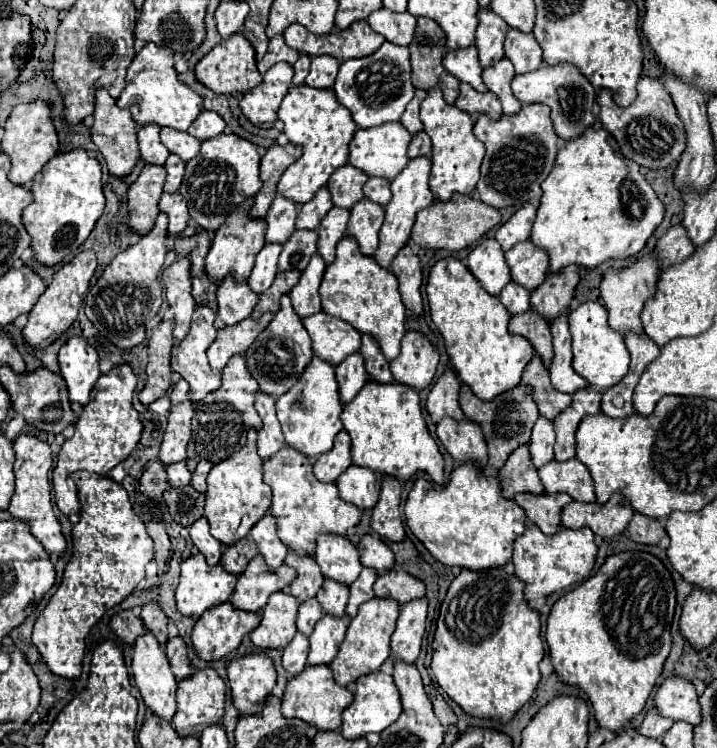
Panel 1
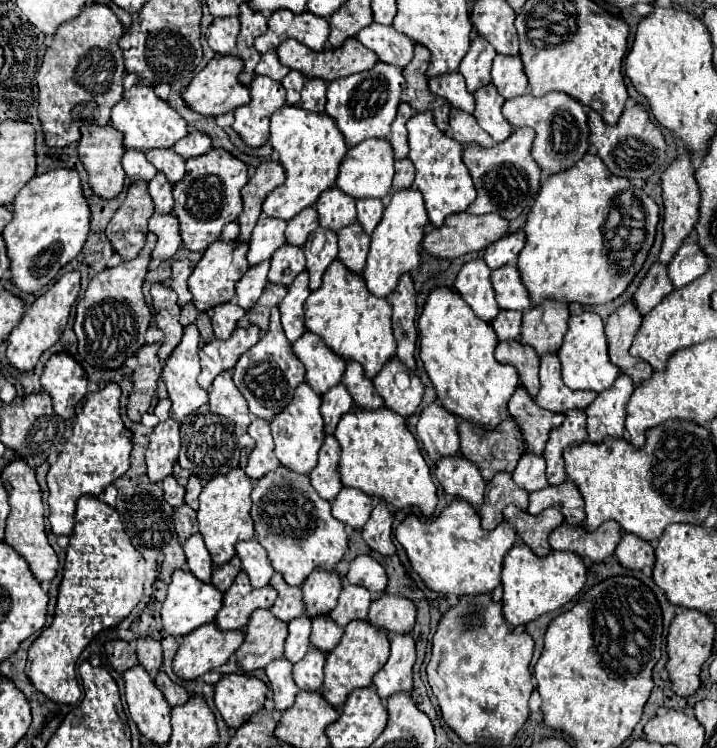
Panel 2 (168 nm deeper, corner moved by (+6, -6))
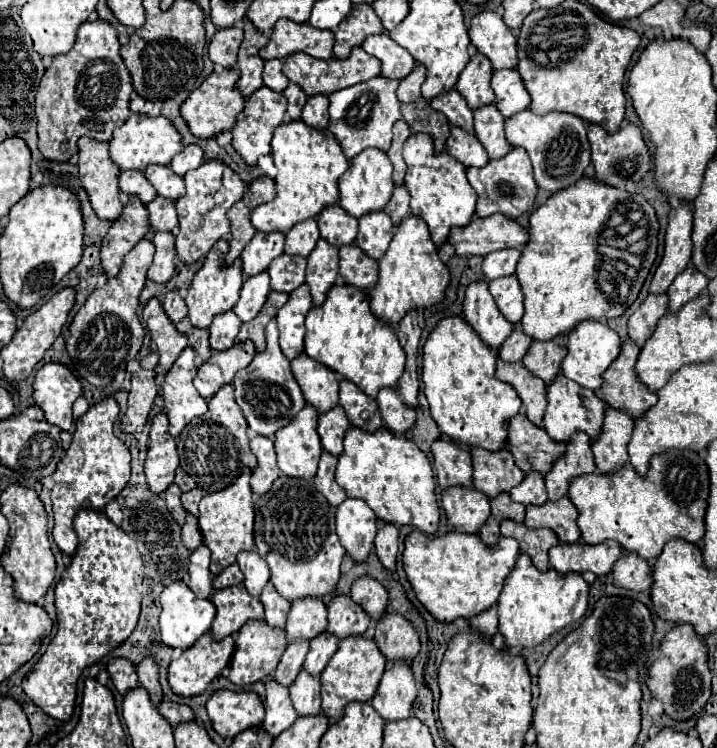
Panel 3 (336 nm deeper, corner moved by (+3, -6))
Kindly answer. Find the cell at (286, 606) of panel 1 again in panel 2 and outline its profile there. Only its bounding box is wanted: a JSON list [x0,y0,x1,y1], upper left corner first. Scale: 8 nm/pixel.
[235,609,287,673]

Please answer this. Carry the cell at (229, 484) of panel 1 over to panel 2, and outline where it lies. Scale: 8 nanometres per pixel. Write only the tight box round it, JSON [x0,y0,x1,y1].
[197,451,255,567]

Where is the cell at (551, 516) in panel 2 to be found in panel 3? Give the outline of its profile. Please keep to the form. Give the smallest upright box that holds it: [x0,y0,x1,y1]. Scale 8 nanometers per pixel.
[500,519,558,571]

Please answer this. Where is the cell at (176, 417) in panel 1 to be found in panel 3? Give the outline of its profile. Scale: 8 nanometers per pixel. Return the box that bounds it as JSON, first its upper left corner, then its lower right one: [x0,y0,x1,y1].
[144,413,178,493]

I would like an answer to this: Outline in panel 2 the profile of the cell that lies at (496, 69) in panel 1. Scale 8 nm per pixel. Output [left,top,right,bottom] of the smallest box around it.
[473,85,513,143]

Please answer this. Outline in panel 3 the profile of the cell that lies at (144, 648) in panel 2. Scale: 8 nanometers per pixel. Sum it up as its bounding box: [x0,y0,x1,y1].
[136,657,162,705]

